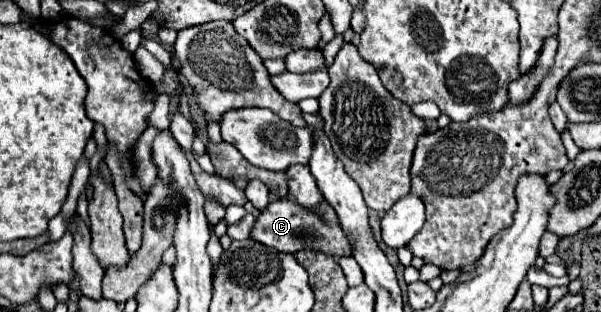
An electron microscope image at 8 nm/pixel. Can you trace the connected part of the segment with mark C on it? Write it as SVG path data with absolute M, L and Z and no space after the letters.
M285 197L277 199L257 215L255 225L251 229L251 239L283 253L297 253L301 249L311 249L333 255L337 259L351 257L351 245L347 241L347 235L339 227L335 211L327 205L327 201L323 201L323 209L327 209L327 213L323 213L323 217L315 217L315 213L307 213L307 209L299 209L299 205L295 205L291 199Z

